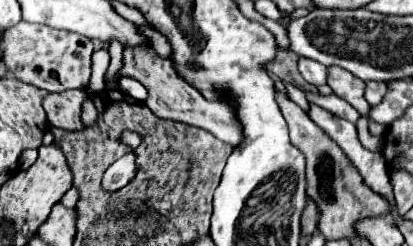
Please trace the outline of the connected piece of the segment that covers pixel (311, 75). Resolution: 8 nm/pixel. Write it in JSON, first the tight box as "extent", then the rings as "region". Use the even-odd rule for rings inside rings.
{"extent":[297,57,327,85],"region":[[[301,57],[297,63],[299,75],[305,79],[305,83],[309,85],[323,85],[327,79],[327,69],[323,69],[323,65],[319,65],[317,61],[311,61],[307,57]]]}

